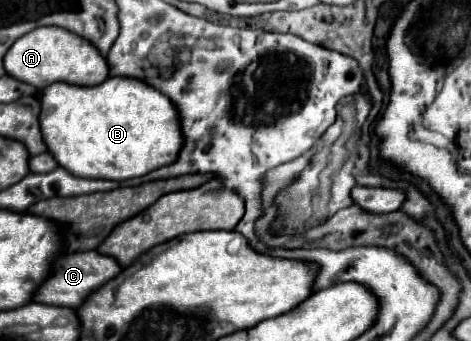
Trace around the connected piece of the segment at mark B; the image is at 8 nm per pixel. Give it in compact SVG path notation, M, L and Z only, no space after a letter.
M107 78L97 86L71 86L65 82L51 84L37 92L41 100L39 126L47 140L47 150L55 156L61 168L75 172L75 176L105 178L105 180L129 180L145 176L147 172L175 162L183 134L179 126L179 114L171 100L151 88L149 84L135 78Z

